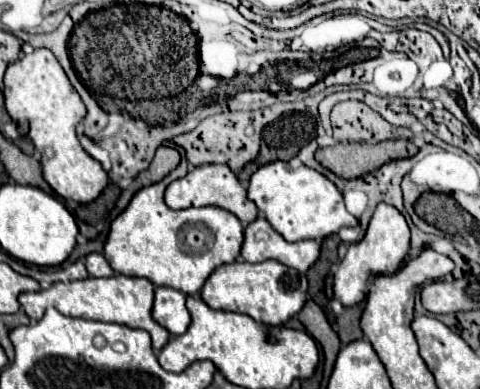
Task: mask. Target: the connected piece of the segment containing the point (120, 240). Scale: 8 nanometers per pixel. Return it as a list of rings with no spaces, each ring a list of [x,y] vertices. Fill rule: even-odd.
[[[183,157],[181,165],[175,171],[171,171],[171,175],[167,175],[167,179],[137,191],[135,197],[131,199],[129,207],[111,223],[111,231],[109,231],[103,255],[105,255],[105,259],[109,261],[109,265],[113,267],[115,273],[121,273],[121,275],[127,275],[127,277],[145,277],[157,287],[163,285],[163,287],[179,289],[179,291],[183,291],[187,295],[197,295],[201,291],[203,283],[209,279],[209,275],[219,265],[233,263],[233,261],[239,259],[245,227],[241,225],[241,221],[233,213],[229,213],[229,211],[225,211],[221,207],[191,207],[183,209],[183,211],[169,209],[165,205],[165,201],[163,201],[165,187],[171,181],[175,181],[179,177],[185,177],[185,175],[187,175],[187,161]]]

